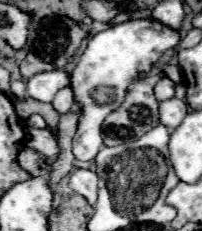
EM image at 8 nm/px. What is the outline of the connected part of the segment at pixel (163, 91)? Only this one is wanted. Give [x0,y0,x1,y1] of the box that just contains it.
[154,77,174,101]

